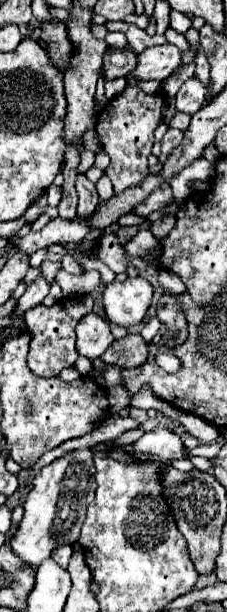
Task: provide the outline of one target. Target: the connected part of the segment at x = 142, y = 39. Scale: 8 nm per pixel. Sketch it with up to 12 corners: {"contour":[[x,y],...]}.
{"contour":[[105,22],[109,32],[123,32],[140,54],[151,44],[167,44],[164,35],[147,36],[135,24]]}

